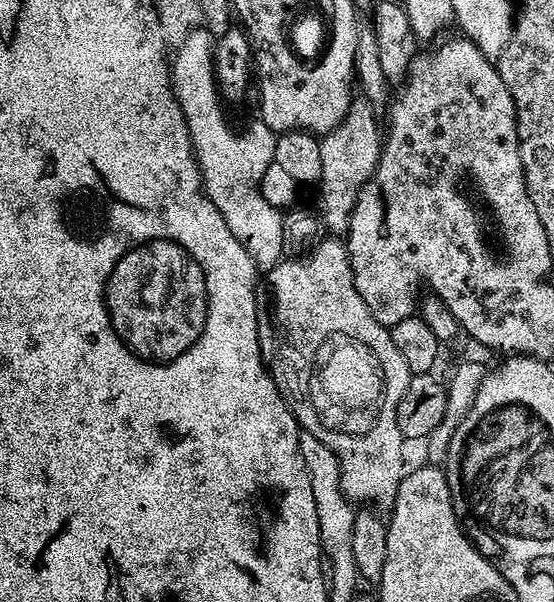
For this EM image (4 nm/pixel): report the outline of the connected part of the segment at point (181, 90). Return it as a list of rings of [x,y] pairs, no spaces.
[[[205,26],[188,33],[173,52],[170,82],[186,118],[194,156],[202,174],[202,188],[212,205],[220,209],[224,221],[228,221],[228,229],[232,229],[236,241],[248,249],[248,257],[252,257],[255,268],[265,273],[279,263],[287,250],[283,212],[273,207],[262,192],[262,178],[268,165],[272,165],[278,135],[260,121],[237,131],[226,120],[226,107],[214,75],[215,42],[215,36]]]

